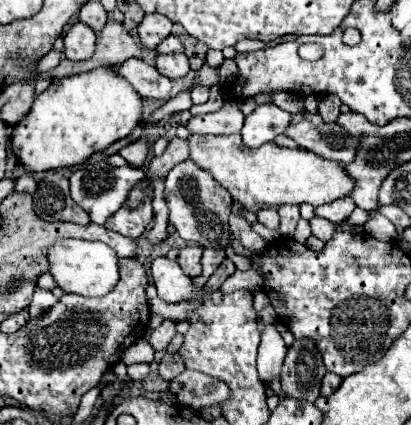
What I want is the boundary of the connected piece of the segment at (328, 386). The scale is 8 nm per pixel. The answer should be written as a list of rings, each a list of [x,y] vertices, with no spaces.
[[[326,372],[324,380],[322,380],[322,388],[320,388],[320,394],[322,394],[322,396],[330,396],[330,394],[334,394],[334,392],[338,390],[340,382],[342,382],[342,378],[340,378],[340,376]]]

